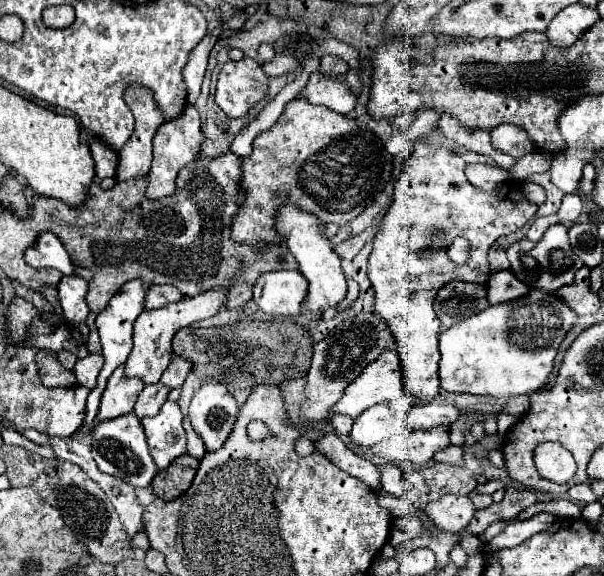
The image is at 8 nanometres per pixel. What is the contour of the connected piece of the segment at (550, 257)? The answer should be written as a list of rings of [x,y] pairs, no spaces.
[[[564,224],[550,226],[540,242],[530,242],[528,238],[524,238],[512,244],[508,248],[508,260],[514,276],[526,282],[528,286],[534,286],[540,292],[556,292],[560,286],[572,284],[574,274],[582,268],[580,258],[576,258],[576,254],[572,252],[572,246],[568,240],[568,228]]]

